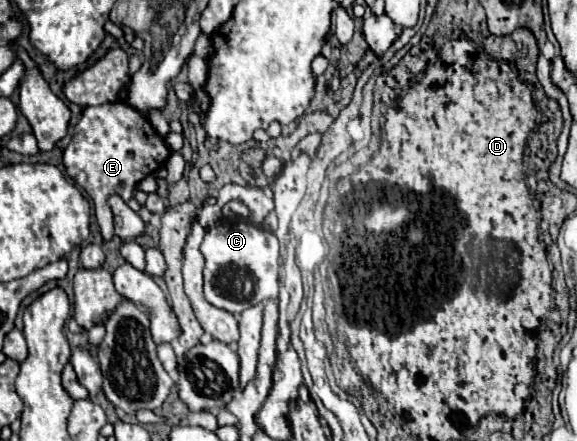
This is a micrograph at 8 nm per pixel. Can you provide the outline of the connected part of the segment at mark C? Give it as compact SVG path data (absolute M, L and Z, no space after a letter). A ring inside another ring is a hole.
M225 220L205 232L205 238L201 242L201 252L205 256L203 290L209 304L221 310L227 310L231 314L241 314L249 306L277 298L281 258L279 258L279 240L271 230L265 230L263 226L255 226L247 220ZM227 266L247 270L247 280L251 280L251 286L253 286L251 294L243 292L243 298L237 298L237 294L227 294L217 286L217 274L221 268L227 268Z

